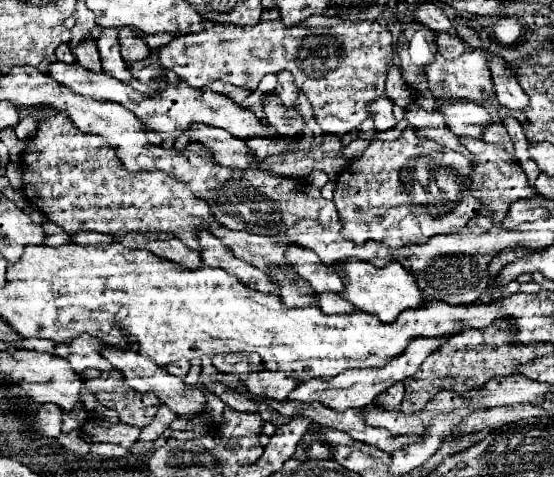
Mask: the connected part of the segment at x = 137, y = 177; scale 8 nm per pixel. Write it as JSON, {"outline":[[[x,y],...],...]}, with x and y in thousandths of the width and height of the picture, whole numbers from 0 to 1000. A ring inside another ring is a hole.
{"outline":[[[88,239],[70,247],[67,256],[70,273],[67,285],[56,289],[49,302],[38,335],[38,361],[45,382],[45,411],[70,444],[81,449],[81,457],[110,474],[125,495],[143,482],[168,482],[186,491],[309,486],[312,495],[323,495],[323,503],[341,520],[359,524],[352,486],[363,482],[363,461],[384,461],[384,453],[377,444],[377,432],[359,411],[352,411],[334,382],[305,369],[301,361],[229,361],[222,344],[215,344],[215,331],[208,327],[208,314],[200,306],[179,306],[175,285],[143,277],[114,239]],[[60,298],[63,310],[74,314],[70,352],[60,348]]]}

